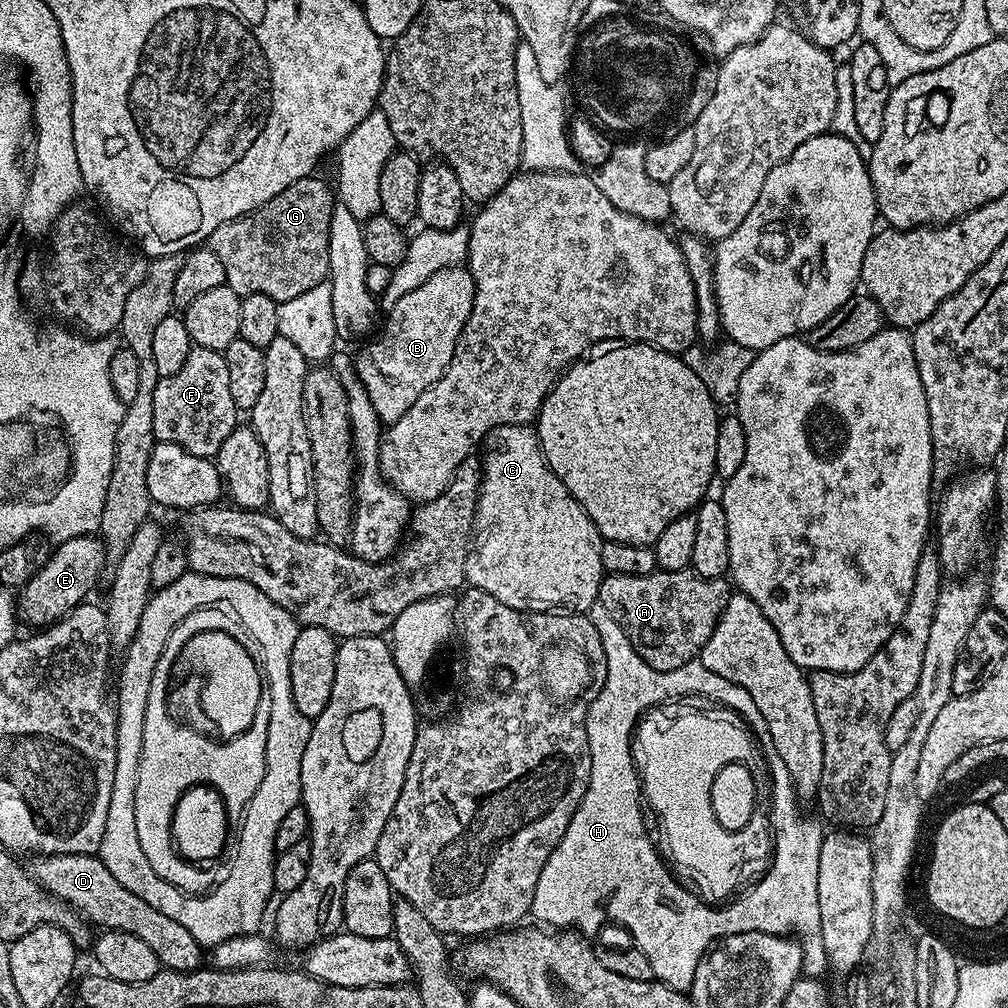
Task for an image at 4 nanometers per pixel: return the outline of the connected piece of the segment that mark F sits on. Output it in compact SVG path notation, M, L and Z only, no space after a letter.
M193 347L178 374L160 377L154 386L154 434L157 441L174 443L192 455L212 458L238 426L238 409L230 394L226 358L218 350Z

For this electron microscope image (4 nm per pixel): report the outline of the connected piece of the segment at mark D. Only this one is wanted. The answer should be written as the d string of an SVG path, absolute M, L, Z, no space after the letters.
M58 854L57 856L31 857L30 871L42 887L58 899L65 900L69 906L75 908L89 925L100 930L125 932L134 934L134 938L142 938L154 954L158 954L161 965L169 972L192 972L201 967L200 952L202 945L182 926L169 918L167 914L158 914L154 906L149 906L138 894L126 890L110 870L100 861L99 855L93 854Z

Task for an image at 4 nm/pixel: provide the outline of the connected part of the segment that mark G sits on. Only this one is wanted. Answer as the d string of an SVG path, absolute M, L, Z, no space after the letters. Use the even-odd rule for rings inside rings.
M313 174L306 178L298 178L282 190L282 194L274 194L270 202L262 202L252 212L234 218L230 222L222 222L218 230L208 237L207 247L218 254L222 261L222 270L226 270L226 282L242 298L250 294L266 294L277 302L297 298L305 294L306 290L316 287L328 279L328 263L330 262L330 218L334 206L338 203L337 197L328 189L324 180Z

